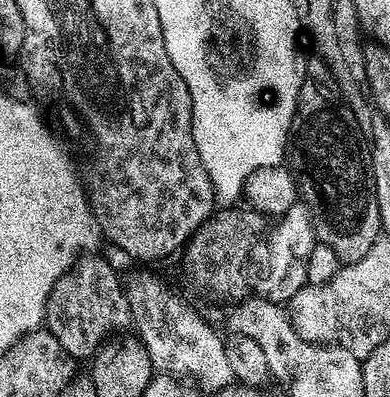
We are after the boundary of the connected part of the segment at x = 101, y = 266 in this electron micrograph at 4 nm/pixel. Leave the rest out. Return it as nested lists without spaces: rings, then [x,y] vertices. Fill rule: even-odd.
[[[96,252],[76,258],[64,275],[57,279],[44,304],[43,325],[55,336],[58,344],[62,344],[64,353],[73,359],[91,359],[109,333],[108,325],[123,314],[125,317],[128,310],[121,278],[112,271],[106,259],[92,253]]]

